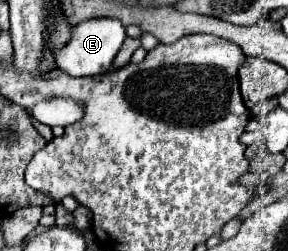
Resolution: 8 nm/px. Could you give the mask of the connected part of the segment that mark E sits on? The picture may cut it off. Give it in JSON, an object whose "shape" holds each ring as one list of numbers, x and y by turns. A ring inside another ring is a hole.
{"shape":[[116,19,82,21,72,27,72,37,70,37,68,45,56,53,56,65,62,67,66,73,72,73,72,77,106,73,112,67,112,61,114,61,116,53,120,51,124,39,126,39,126,31,124,31,122,23]]}

